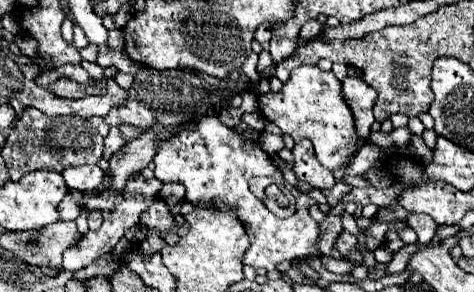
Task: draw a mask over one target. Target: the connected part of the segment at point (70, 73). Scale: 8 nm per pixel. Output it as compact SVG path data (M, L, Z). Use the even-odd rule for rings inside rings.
M64 66L64 68L56 68L56 74L58 78L70 78L70 80L76 80L78 84L88 84L90 82L90 74L82 68L82 66Z

